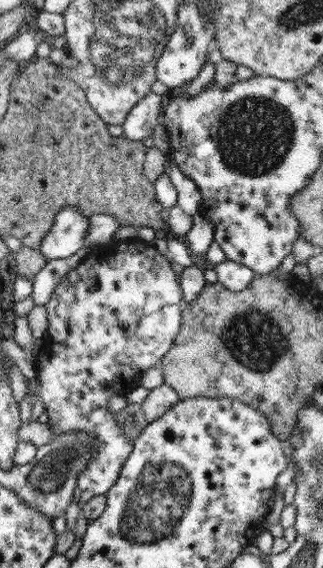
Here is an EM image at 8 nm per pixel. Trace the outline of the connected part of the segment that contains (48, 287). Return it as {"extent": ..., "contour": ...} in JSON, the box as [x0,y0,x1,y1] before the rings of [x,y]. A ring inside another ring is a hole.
{"extent":[31,246,90,305],"contour":[[[84,246],[74,256],[55,259],[47,264],[33,277],[33,292],[31,293],[34,305],[46,305],[63,277],[81,264],[83,257],[90,253],[89,246]]]}

